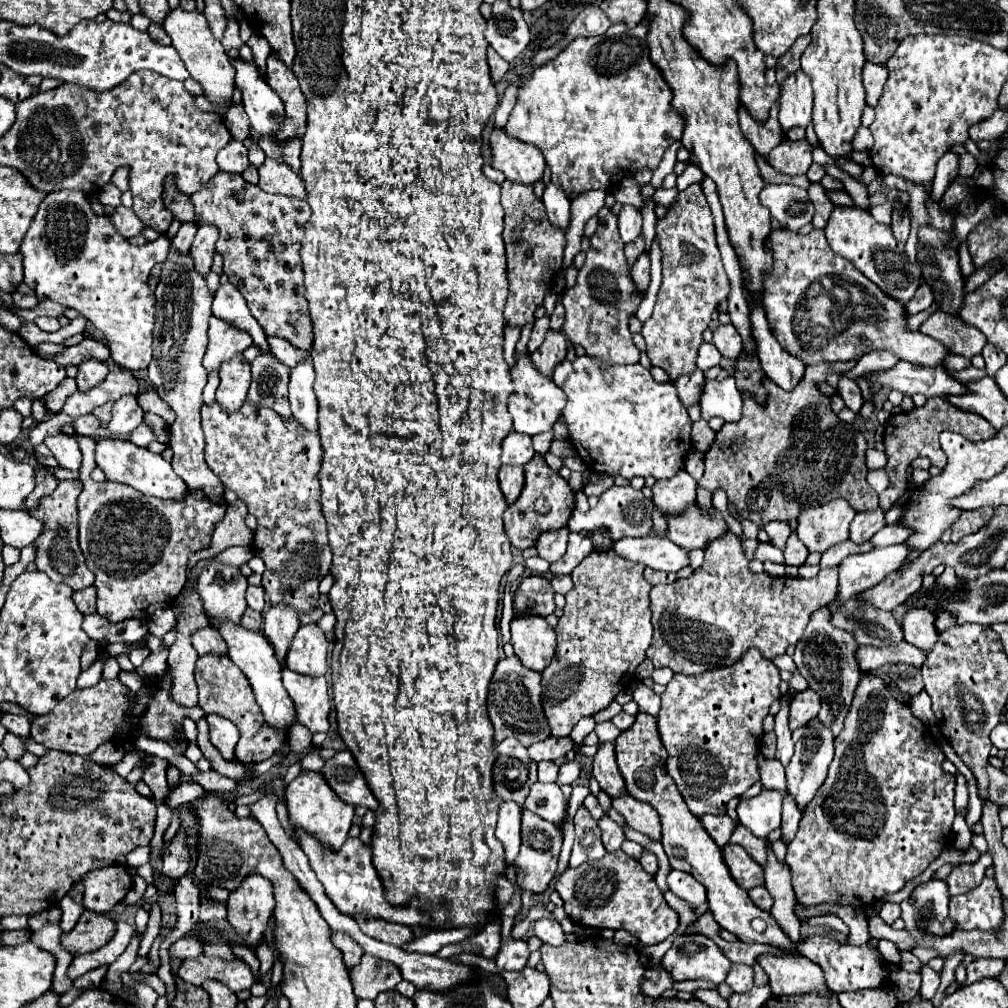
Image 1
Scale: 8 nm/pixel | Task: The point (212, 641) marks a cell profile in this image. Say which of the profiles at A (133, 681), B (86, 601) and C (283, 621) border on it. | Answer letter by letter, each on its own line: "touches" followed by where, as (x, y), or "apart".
A: apart
B: apart
C: apart

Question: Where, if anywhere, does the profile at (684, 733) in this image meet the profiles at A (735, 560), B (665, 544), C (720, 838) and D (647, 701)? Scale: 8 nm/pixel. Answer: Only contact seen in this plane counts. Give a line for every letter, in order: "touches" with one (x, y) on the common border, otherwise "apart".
A: touches (727, 665)
B: apart
C: touches (712, 814)
D: touches (660, 706)

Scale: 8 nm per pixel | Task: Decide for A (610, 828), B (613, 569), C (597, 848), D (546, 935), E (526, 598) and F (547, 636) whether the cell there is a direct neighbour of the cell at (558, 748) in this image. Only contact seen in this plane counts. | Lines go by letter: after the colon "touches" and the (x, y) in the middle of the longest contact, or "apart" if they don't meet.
A: apart
B: touches (559, 736)
C: apart
D: apart
E: apart
F: apart

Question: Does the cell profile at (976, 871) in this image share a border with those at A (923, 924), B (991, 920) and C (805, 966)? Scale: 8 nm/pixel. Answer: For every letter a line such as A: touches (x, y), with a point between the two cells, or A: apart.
A: touches (947, 888)
B: touches (969, 890)
C: apart

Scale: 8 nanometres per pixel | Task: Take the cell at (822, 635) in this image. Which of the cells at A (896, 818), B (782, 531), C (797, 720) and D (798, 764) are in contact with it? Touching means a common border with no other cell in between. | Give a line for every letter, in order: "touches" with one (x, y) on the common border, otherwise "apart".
A: touches (850, 705)
B: apart
C: touches (820, 699)
D: touches (826, 726)

